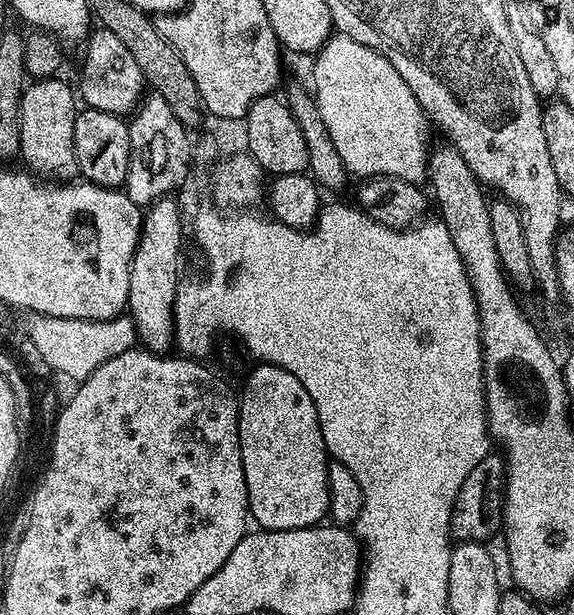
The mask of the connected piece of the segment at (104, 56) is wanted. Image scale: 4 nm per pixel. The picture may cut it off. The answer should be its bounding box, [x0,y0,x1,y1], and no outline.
[78,29,146,117]

